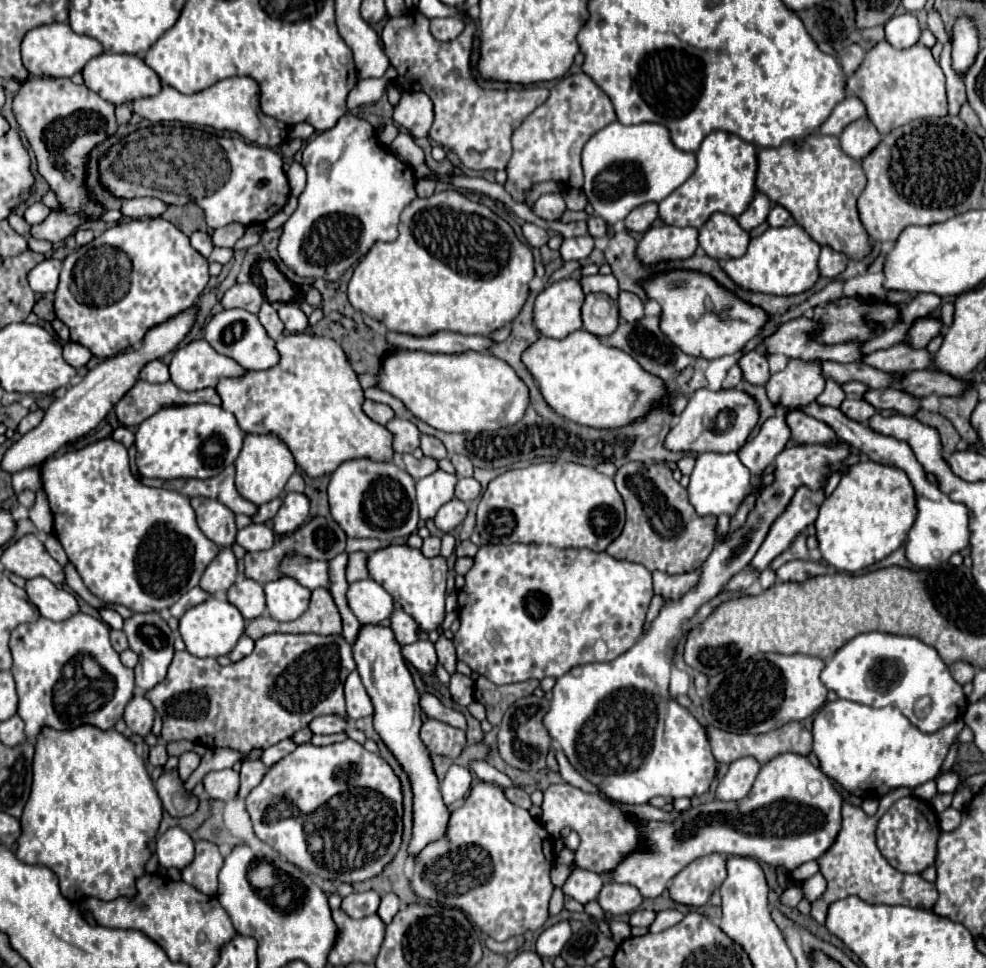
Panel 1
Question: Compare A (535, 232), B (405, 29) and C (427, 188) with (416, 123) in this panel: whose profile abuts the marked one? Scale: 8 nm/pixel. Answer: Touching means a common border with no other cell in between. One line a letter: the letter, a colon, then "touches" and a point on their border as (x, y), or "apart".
A: apart
B: touches (429, 98)
C: apart

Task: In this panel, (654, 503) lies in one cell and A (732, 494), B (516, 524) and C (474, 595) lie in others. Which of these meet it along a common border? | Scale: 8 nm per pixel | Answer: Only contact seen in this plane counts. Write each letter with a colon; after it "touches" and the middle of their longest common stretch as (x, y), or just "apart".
A: touches (693, 505)
B: touches (624, 513)
C: touches (628, 560)

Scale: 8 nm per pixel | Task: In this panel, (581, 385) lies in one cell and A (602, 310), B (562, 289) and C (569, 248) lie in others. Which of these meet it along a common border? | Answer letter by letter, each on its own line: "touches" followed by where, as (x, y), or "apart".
A: touches (592, 333)
B: touches (559, 338)
C: apart

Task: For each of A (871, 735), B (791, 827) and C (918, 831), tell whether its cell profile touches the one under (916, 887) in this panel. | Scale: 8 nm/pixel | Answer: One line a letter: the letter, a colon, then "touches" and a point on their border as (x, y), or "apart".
A: touches (896, 788)
B: touches (837, 831)
C: touches (877, 845)

